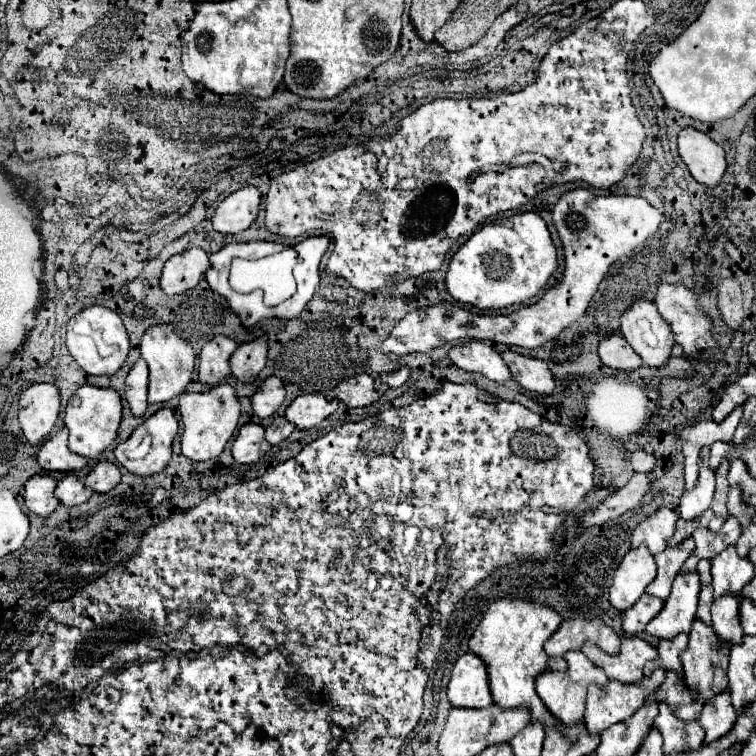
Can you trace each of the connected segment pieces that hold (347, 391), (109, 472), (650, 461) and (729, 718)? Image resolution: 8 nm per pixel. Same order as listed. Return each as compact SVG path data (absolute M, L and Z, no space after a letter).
M357 374L343 384L339 384L335 390L335 398L345 402L349 408L357 406L369 406L375 400L379 400L379 392L375 390L375 382L369 374Z
M103 460L87 474L85 484L89 488L93 488L95 492L109 492L119 484L119 480L121 480L119 468L115 464L111 464L111 462Z
M639 450L639 452L633 452L631 464L633 464L635 472L651 472L655 468L655 456Z
M725 690L725 694L709 700L709 704L703 706L703 712L699 718L699 724L705 730L703 746L729 734L735 726L735 720L737 720L737 714L733 712L733 706L729 700L729 690Z

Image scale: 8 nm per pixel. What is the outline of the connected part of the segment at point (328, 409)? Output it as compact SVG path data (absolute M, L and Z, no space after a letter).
M303 394L297 396L289 408L285 410L285 418L293 422L297 428L313 428L323 422L329 414L337 410L339 400L325 400L321 394Z

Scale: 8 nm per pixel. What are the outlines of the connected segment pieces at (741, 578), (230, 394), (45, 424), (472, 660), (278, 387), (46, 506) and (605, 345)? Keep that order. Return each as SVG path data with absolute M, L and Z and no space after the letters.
M727 548L711 562L713 574L713 600L733 594L739 596L755 576L755 568L747 558L739 558L735 548Z
M219 384L199 394L185 392L179 398L179 412L183 422L181 452L191 460L203 462L203 460L217 458L223 452L225 444L231 440L239 420L239 400L235 396L235 390L229 384Z
M33 384L19 398L19 424L29 444L39 444L53 430L59 416L55 384Z
M463 654L451 672L449 702L455 708L489 708L493 698L489 696L489 682L485 680L485 664L477 660L477 656Z
M271 376L271 378L263 380L259 384L257 392L251 396L253 412L259 418L273 416L277 412L277 408L283 404L283 400L285 400L285 386L277 376Z
M33 476L25 482L25 506L37 516L49 516L59 506L55 498L55 480L49 476Z
M613 334L605 340L601 340L599 356L605 366L615 368L615 370L625 370L625 372L637 370L643 364L639 354L625 342L625 338L621 334Z

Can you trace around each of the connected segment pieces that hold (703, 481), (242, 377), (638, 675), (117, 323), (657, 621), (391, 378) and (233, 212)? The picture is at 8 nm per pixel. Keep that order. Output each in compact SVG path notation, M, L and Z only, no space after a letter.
M705 452L701 456L699 480L697 480L697 486L693 488L693 492L685 492L681 496L679 516L683 520L695 520L695 518L699 518L711 506L713 492L715 492L715 470L709 468L707 458L709 458L709 452Z
M265 336L253 340L253 342L245 342L237 348L237 352L233 352L229 364L231 364L231 372L233 376L243 382L243 384L253 384L257 374L263 370L267 360L267 340Z
M623 636L621 652L617 656L601 652L601 648L597 648L595 644L585 644L581 652L597 668L601 668L609 680L617 680L623 684L639 684L643 680L645 662L657 658L657 650L637 636Z
M89 306L77 316L69 320L67 326L67 348L75 362L87 372L95 376L113 376L127 360L129 354L129 338L121 316L105 306Z
M677 576L673 582L671 596L667 598L663 610L647 624L647 634L659 640L673 640L681 632L689 632L697 614L699 598L699 576Z
M403 366L401 370L397 370L397 372L393 372L393 374L387 374L387 376L383 376L383 378L387 380L387 384L389 384L391 388L397 388L397 386L401 386L401 384L407 382L409 374L411 374L411 370L409 370L407 366Z
M245 186L229 194L213 214L213 228L221 234L237 234L247 230L257 218L261 192L253 186Z

